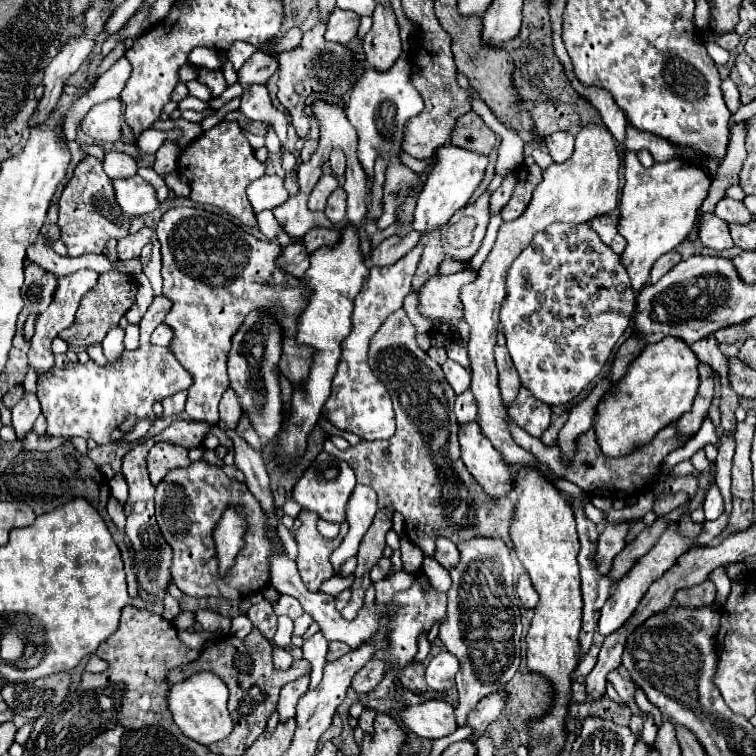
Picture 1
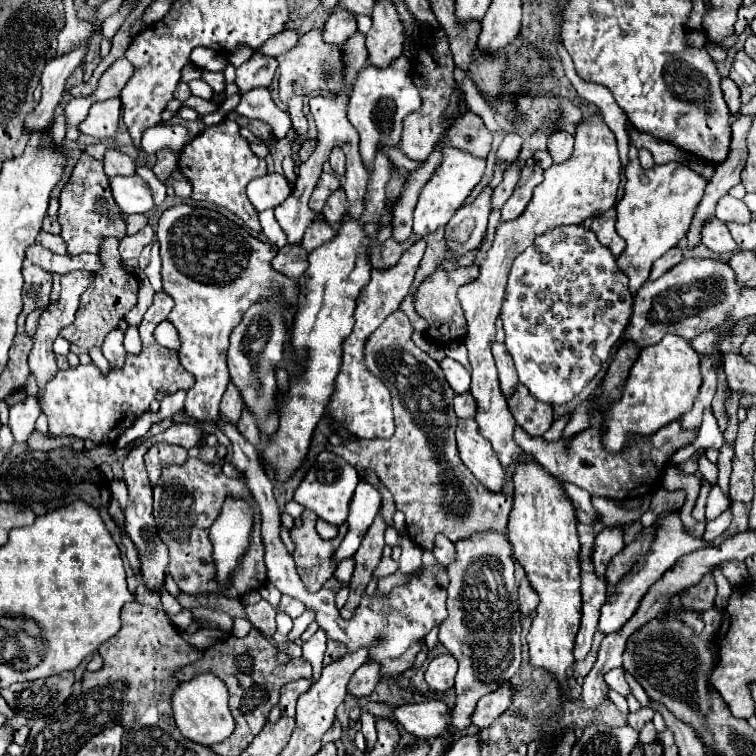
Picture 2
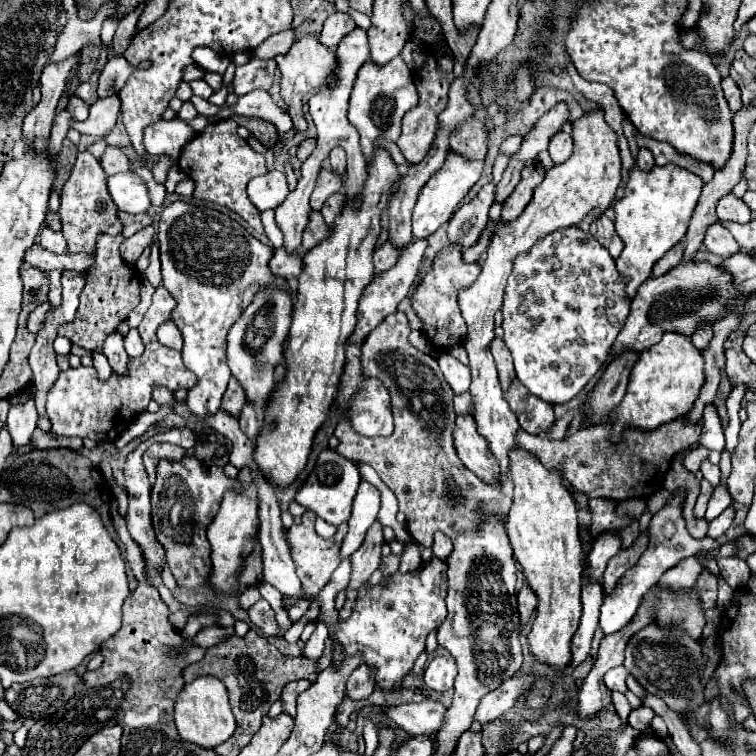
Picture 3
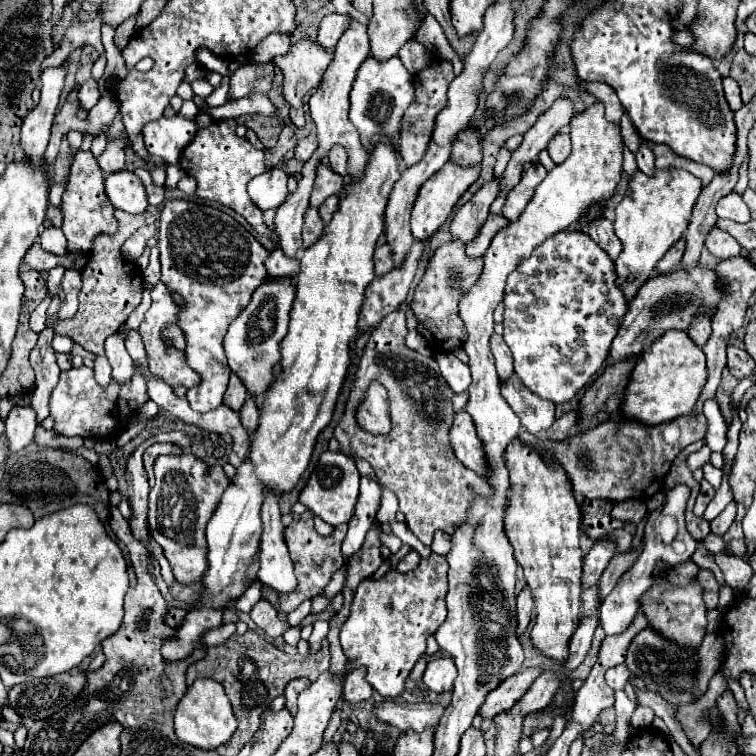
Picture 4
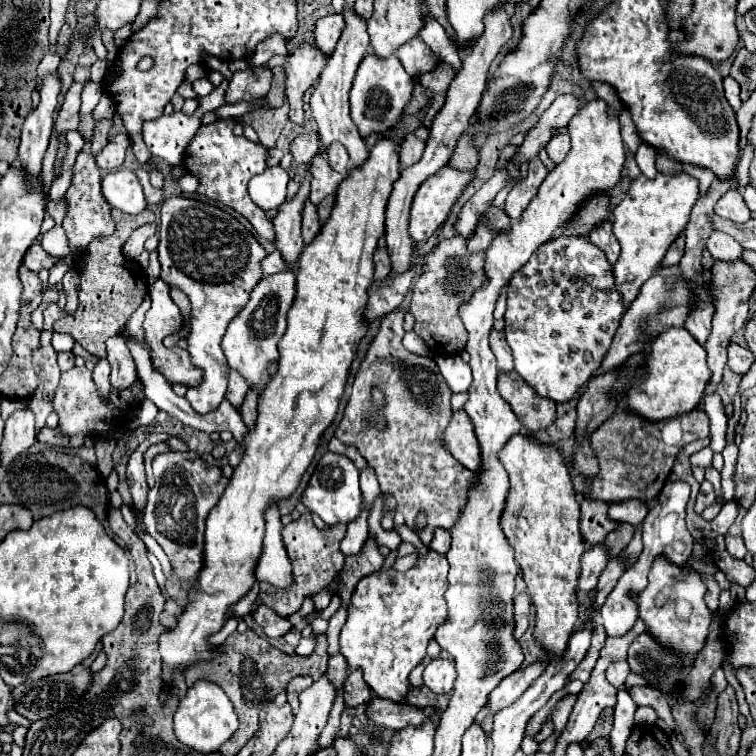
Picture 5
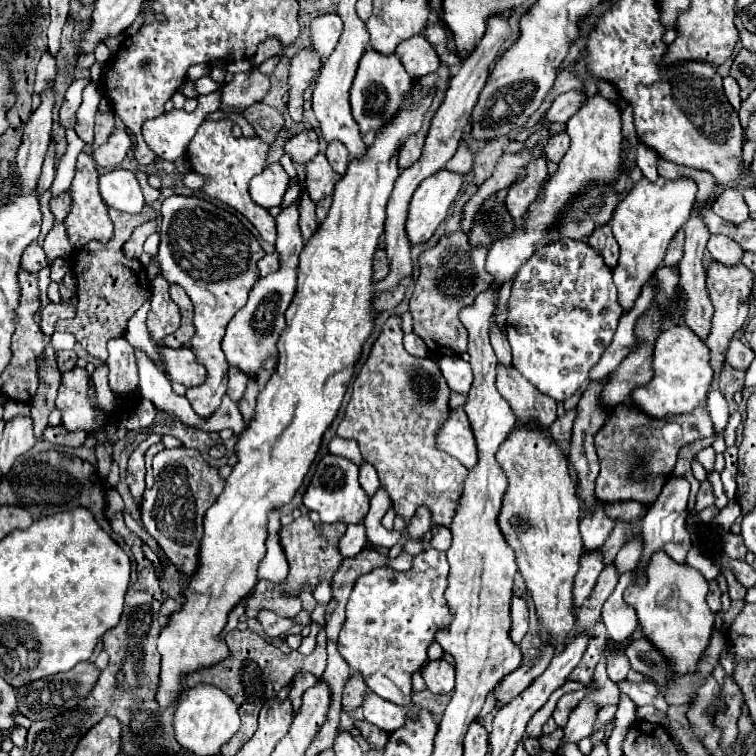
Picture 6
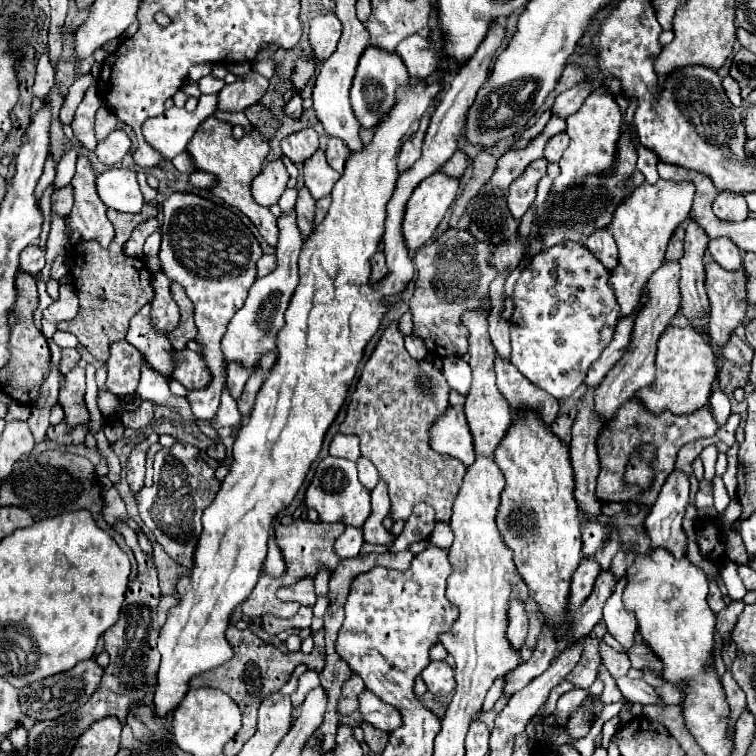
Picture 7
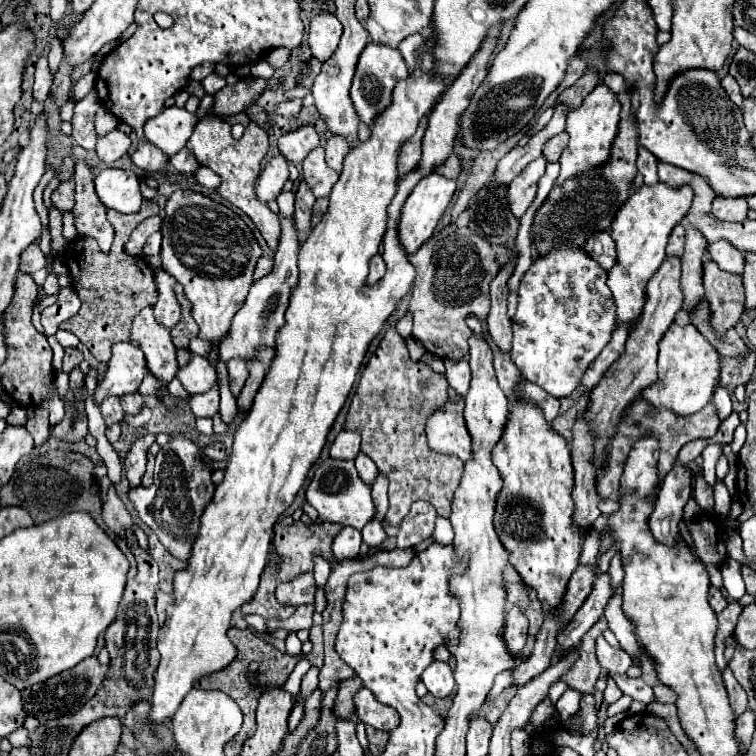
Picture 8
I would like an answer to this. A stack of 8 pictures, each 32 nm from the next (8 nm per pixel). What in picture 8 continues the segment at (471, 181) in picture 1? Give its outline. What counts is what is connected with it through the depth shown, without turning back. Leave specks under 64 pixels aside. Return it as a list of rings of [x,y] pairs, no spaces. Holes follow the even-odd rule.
[[[428,174],[416,184],[416,188],[410,192],[406,204],[400,210],[400,220],[398,220],[398,240],[406,254],[414,254],[432,236],[438,220],[442,218],[446,206],[450,204],[454,190],[456,190],[456,182],[440,174]]]

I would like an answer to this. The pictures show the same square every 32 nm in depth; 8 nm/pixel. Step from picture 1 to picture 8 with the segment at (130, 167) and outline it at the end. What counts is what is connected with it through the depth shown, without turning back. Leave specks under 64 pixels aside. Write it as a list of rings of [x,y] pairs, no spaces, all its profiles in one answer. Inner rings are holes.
[[[110,130],[108,134],[104,134],[104,136],[98,138],[96,154],[98,154],[98,158],[100,158],[102,162],[112,164],[112,162],[120,160],[120,158],[126,154],[128,146],[130,146],[130,138],[128,138],[124,132],[120,132],[120,130]]]

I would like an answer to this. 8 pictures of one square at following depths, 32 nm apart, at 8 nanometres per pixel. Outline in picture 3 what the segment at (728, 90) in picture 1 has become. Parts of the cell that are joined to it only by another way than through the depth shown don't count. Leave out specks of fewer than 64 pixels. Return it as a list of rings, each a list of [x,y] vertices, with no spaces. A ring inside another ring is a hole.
[[[724,78],[724,80],[722,80],[722,88],[724,88],[724,96],[726,96],[728,104],[730,104],[730,110],[732,110],[732,112],[738,112],[738,110],[742,108],[738,84],[736,84],[732,78]]]

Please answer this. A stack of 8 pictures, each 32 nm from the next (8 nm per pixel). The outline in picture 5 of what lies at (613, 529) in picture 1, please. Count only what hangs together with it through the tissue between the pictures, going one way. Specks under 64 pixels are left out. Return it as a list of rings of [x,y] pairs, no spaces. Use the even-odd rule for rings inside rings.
[[[594,546],[588,552],[584,552],[580,560],[580,576],[578,576],[578,604],[584,604],[584,600],[590,596],[590,592],[596,588],[600,572],[608,564],[608,550],[604,546]]]

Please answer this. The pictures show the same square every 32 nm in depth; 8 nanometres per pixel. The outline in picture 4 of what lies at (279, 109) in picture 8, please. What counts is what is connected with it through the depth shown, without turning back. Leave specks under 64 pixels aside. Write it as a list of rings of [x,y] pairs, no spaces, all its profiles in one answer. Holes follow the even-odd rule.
[[[300,40],[290,48],[288,54],[272,58],[274,66],[278,66],[284,74],[284,98],[290,104],[290,120],[302,128],[304,126],[304,110],[302,98],[306,92],[318,86],[322,80],[322,72],[330,64],[332,52],[318,48],[312,40]]]

